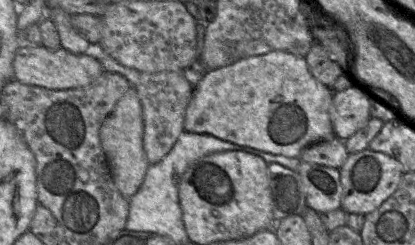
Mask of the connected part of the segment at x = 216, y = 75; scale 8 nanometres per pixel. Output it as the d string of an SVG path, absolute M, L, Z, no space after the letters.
M274 50L208 70L194 87L185 112L184 130L300 158L310 145L335 137L330 118L332 98L330 88L310 73L305 57Z

